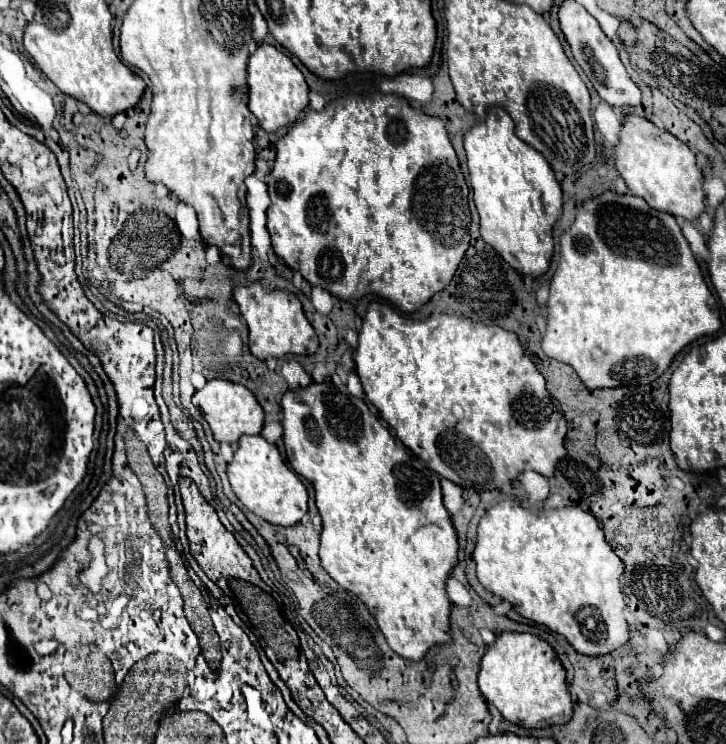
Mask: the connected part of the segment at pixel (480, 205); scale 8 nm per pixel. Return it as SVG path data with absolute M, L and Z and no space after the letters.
M491 108L487 118L465 134L467 166L473 200L481 216L481 238L521 276L541 278L553 258L553 226L561 218L561 186L547 160L515 136L515 124L503 108Z

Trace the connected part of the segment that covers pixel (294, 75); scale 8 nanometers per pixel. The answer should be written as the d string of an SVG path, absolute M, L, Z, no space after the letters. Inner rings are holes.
M261 44L251 54L247 70L249 70L249 76L247 76L249 110L255 114L255 118L259 120L259 126L265 132L275 132L287 124L293 124L301 116L301 112L307 108L309 104L307 82L301 70L291 62L291 58L285 52L277 50L271 44Z

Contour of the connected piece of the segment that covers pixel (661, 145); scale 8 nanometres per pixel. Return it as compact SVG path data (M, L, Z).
M627 116L621 130L621 142L615 148L615 158L615 166L629 190L643 198L653 210L661 210L689 222L697 220L705 210L703 174L695 164L695 154L685 142L665 130L659 130L653 122L641 116Z

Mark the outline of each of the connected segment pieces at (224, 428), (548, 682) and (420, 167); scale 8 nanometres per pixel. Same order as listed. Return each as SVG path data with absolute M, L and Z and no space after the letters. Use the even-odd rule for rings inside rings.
M209 380L205 388L193 394L193 404L201 410L217 442L237 444L243 434L259 434L263 428L263 408L259 406L253 392L241 384L229 380Z
M519 632L499 634L495 646L489 648L481 660L479 688L485 700L513 724L525 728L545 728L571 720L573 704L565 682L565 670L553 648L539 636Z
M351 94L341 98L339 104L341 108L337 108L337 100L335 100L321 112L307 110L303 120L297 122L285 134L285 138L277 142L275 166L267 176L269 198L271 198L271 204L267 208L267 230L271 234L273 250L291 270L297 270L311 286L319 286L345 302L359 302L367 294L377 294L393 302L403 312L415 312L423 304L427 304L433 294L447 288L465 250L469 248L469 224L471 224L471 212L467 204L469 188L465 184L463 172L459 168L455 150L447 138L447 130L441 118L431 118L419 110L413 110L407 104L407 100L401 100L395 94L367 94L367 96Z

